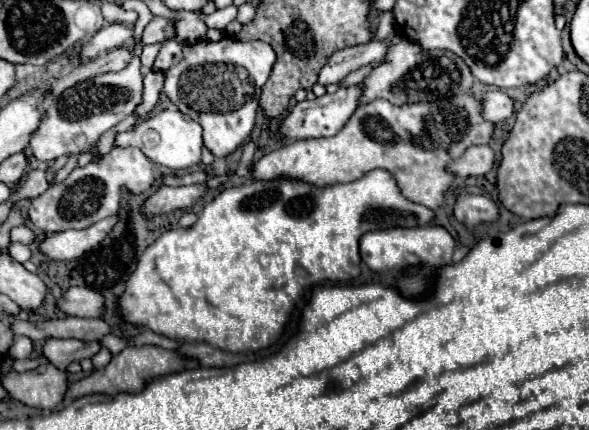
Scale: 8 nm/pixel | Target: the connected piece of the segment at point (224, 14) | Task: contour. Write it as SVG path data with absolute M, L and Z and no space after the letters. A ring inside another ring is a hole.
M228 6L228 8L224 8L224 10L216 10L216 12L210 14L210 16L204 16L204 14L202 14L202 20L208 24L208 28L216 28L216 30L220 30L222 34L226 34L226 26L228 26L232 20L236 20L236 8L234 8L234 6Z

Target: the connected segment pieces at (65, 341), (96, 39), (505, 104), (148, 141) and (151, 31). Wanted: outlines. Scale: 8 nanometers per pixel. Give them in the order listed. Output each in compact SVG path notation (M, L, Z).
M50 338L44 342L42 354L60 370L66 370L70 362L80 362L82 358L92 358L102 344L98 340L76 340L76 338Z
M108 22L106 26L100 28L98 34L94 34L88 44L82 44L82 50L78 54L78 58L82 60L94 60L104 52L110 52L114 48L120 48L124 42L128 42L134 36L132 26L124 24L124 22Z
M490 90L484 94L484 118L498 124L514 114L514 100L504 90Z
M162 110L146 120L142 120L134 130L122 132L116 136L116 146L136 146L152 162L170 170L186 170L200 164L202 152L202 128L190 116L184 116L178 110Z
M154 16L150 24L144 28L144 44L154 44L154 42L164 42L176 34L176 26L172 18L166 16Z

